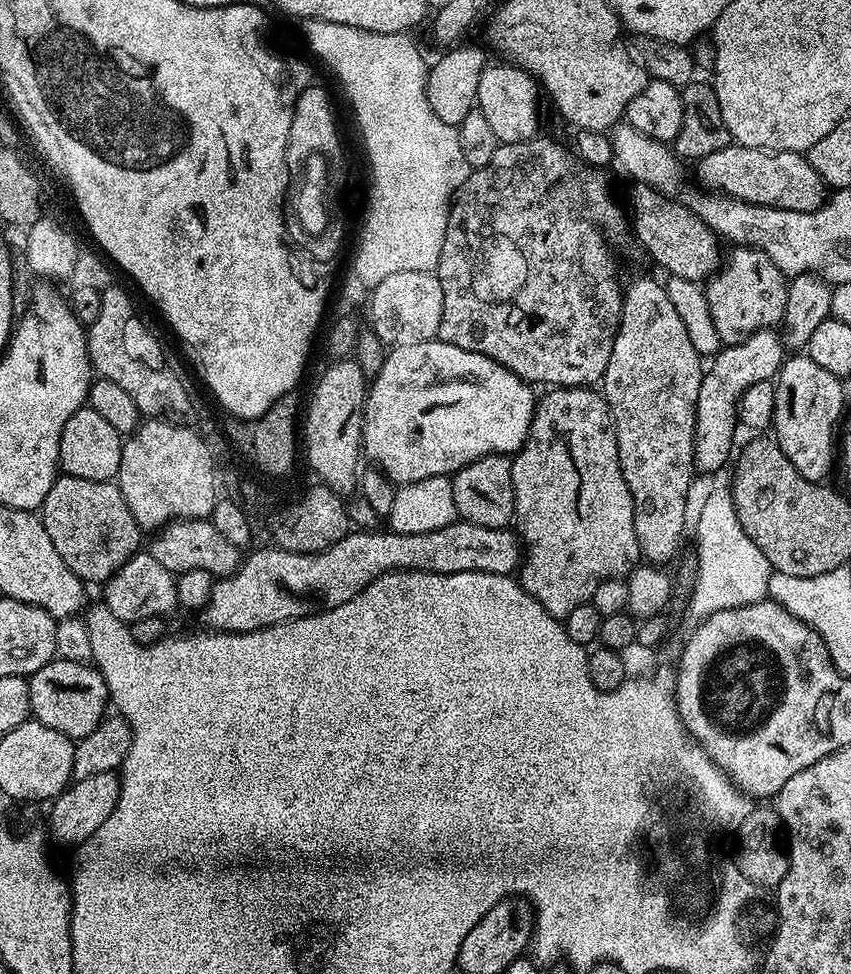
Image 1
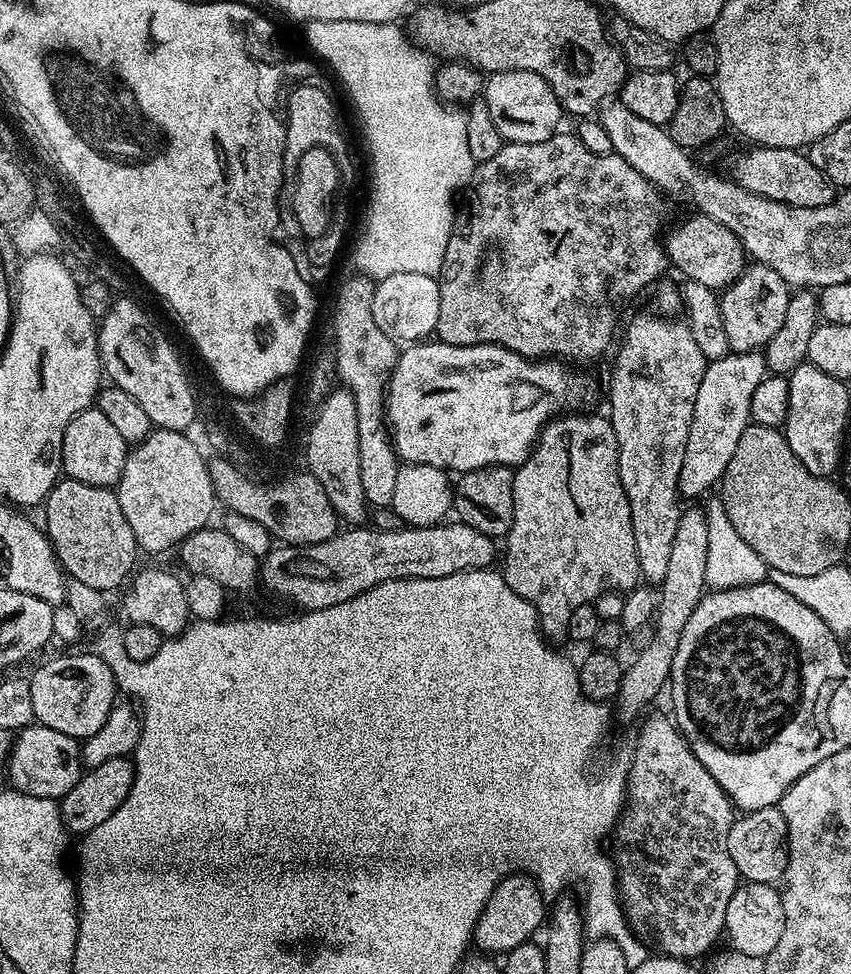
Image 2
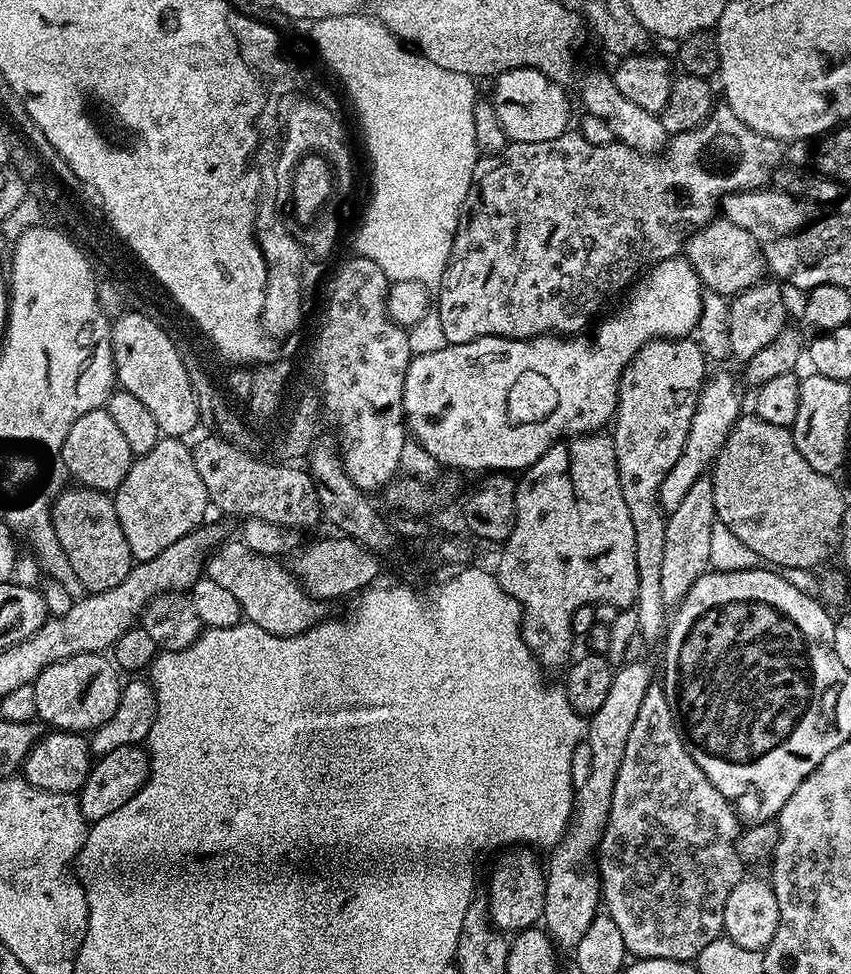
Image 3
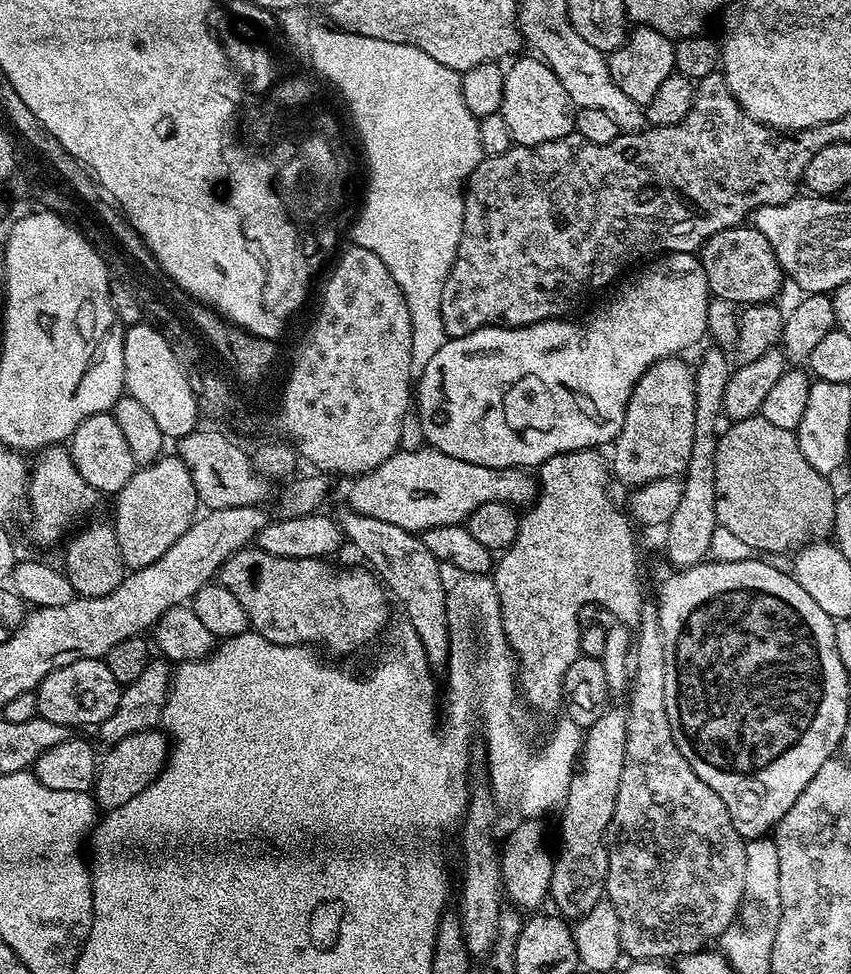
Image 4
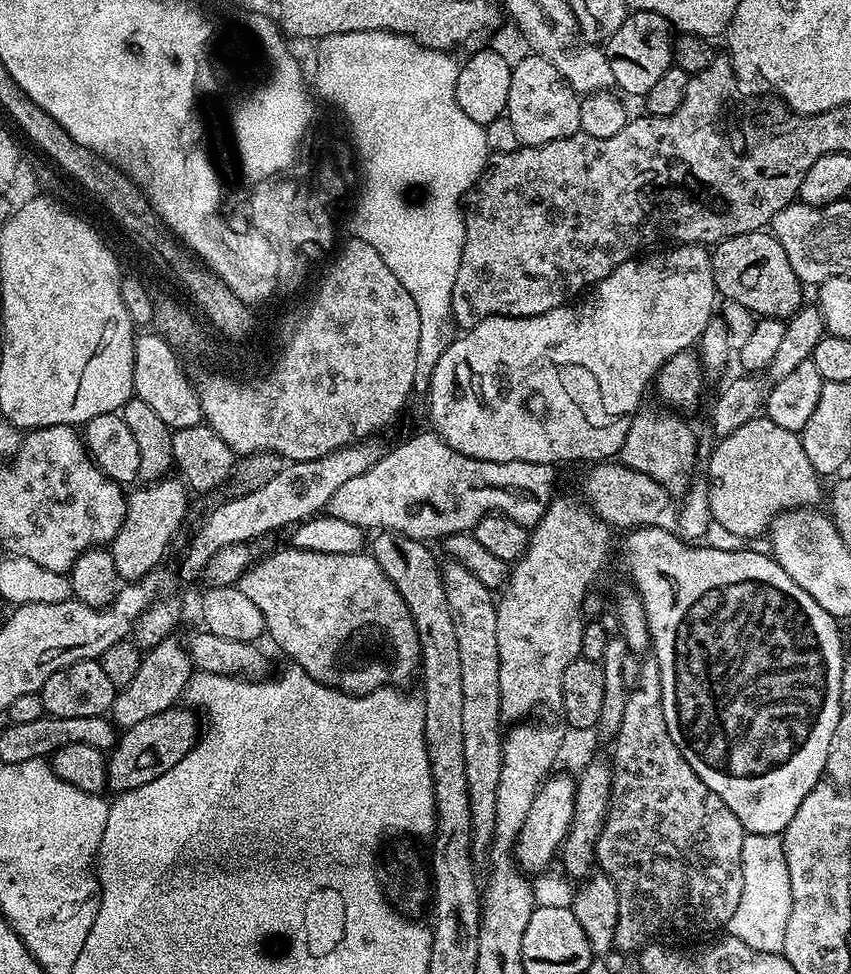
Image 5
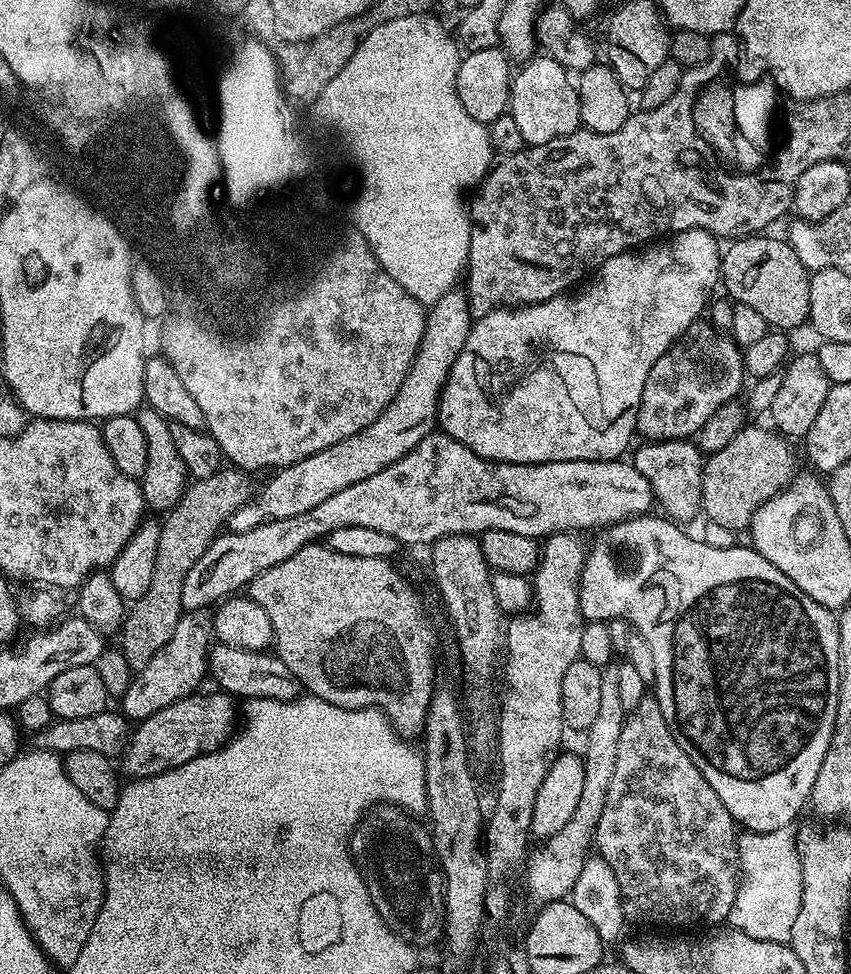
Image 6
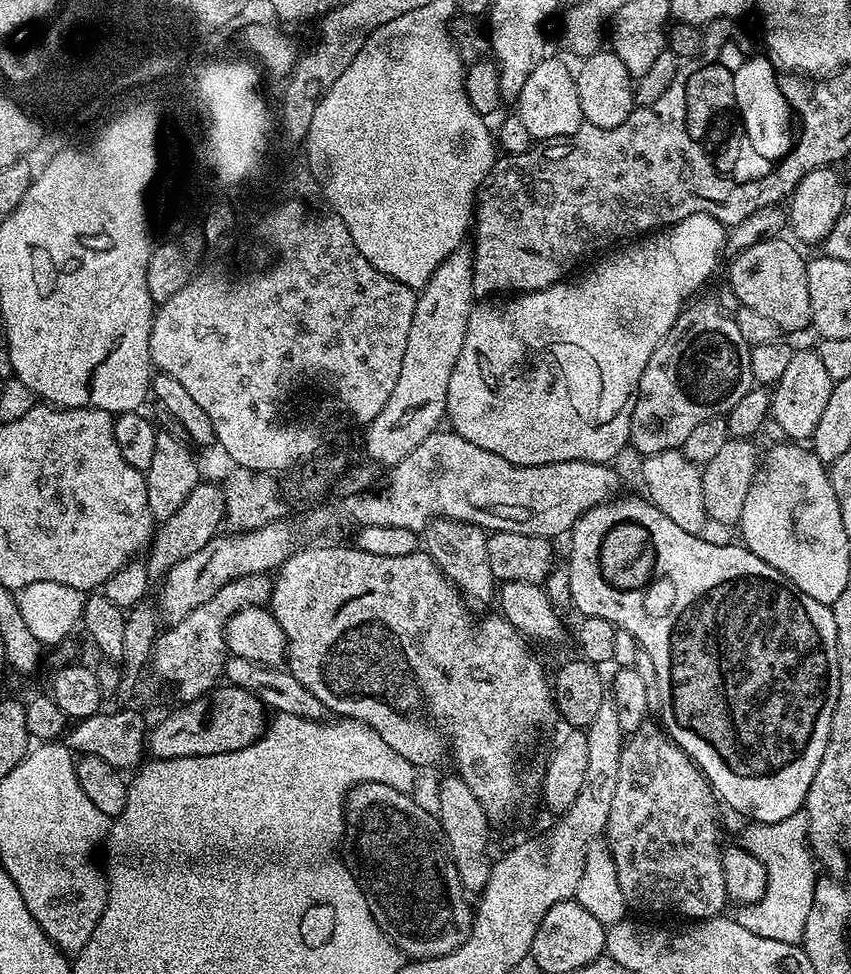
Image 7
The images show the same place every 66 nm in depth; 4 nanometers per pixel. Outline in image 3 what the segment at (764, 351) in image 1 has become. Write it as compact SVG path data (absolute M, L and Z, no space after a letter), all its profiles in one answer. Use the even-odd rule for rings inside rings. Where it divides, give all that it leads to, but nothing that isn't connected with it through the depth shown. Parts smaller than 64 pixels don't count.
M716 376L712 380L711 377L700 390L700 397L696 403L696 415L698 419L695 421L694 427L692 427L690 434L686 438L686 446L682 450L678 462L674 462L674 470L670 470L670 474L664 479L660 487L658 504L665 513L678 510L678 505L684 501L686 494L694 486L694 482L698 482L711 469L712 465L716 463L716 456L724 449L724 443L728 435L732 433L732 428L737 420L740 419L742 415L742 409L740 409L740 388L736 385L735 378L732 376Z

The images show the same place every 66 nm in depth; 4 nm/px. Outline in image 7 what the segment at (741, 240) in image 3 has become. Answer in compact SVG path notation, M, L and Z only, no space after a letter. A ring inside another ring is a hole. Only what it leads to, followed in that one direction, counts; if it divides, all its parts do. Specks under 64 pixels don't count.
M765 238L754 246L735 253L731 257L732 265L728 268L726 282L732 287L734 294L738 294L740 307L755 310L757 314L771 318L781 333L788 334L800 332L804 327L807 329L812 322L810 286L806 286L808 260L791 239L780 239Z

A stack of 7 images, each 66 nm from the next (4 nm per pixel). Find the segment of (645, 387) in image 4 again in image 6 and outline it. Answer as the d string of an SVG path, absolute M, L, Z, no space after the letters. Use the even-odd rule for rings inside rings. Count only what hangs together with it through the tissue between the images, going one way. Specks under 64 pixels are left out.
M691 439L653 440L641 443L636 453L633 451L630 462L650 482L655 503L660 504L663 515L673 522L692 520L702 512L702 474L704 466L702 453Z

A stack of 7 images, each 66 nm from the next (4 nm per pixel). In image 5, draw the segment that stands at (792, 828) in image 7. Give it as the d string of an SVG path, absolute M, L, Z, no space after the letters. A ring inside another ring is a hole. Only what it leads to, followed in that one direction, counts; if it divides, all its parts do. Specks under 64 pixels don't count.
M747 833L742 842L742 898L738 898L734 914L730 914L727 935L746 942L755 952L783 953L791 905L790 870L786 866L783 839L770 834Z

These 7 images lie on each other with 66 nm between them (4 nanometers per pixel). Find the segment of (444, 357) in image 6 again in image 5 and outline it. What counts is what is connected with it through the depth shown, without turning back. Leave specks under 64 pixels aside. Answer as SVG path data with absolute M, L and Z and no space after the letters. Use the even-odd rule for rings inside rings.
M369 438L359 444L339 448L322 458L285 463L266 486L253 492L233 495L233 500L214 509L193 534L188 544L188 557L180 564L181 578L188 580L191 576L199 577L210 558L226 546L252 544L267 532L276 532L279 528L291 529L300 521L311 520L313 516L323 513L338 486L344 485L350 478L358 478L358 474L366 474L366 470L380 460L382 448L376 442Z

